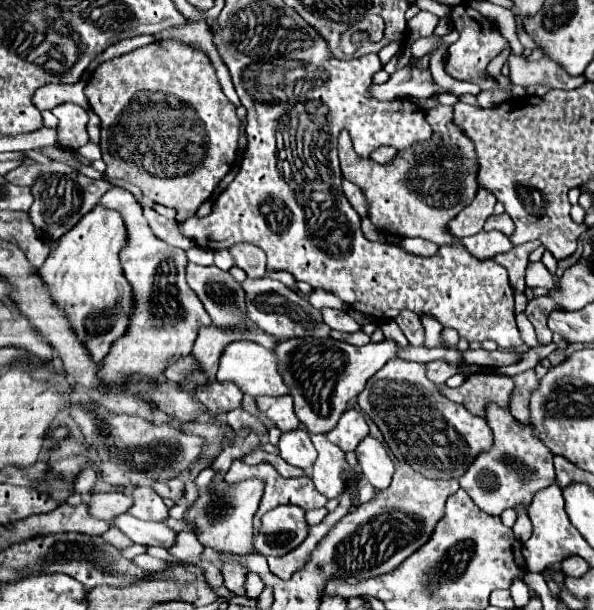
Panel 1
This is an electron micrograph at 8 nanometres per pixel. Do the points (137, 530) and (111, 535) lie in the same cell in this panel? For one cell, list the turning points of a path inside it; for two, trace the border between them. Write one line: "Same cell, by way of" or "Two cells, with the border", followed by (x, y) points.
Two cells, with the border (111, 525), (118, 527), (129, 539), (131, 539), (132, 544)

